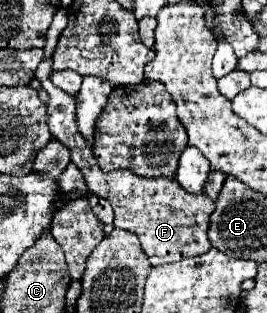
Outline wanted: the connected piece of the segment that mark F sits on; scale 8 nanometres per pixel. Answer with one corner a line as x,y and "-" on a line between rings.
51,57
43,59
35,71
37,81
41,81
43,89
51,97
47,105
49,131
57,141
61,141
71,151
71,161
83,171
85,183
91,189
91,193
111,203
115,211
115,227
127,229
139,237
141,247
145,255
149,257
151,265
175,263
185,257
197,257
197,255
207,253
211,249
211,243
207,239
207,229
209,229
209,217
215,209
215,201
207,197
205,193
199,193
199,195
187,193
175,179
165,179
165,177
147,179
147,177
135,175
129,169
103,173
97,165
97,159
91,153
91,147
87,145
85,137
77,129
73,97
57,89
49,79
51,65
53,65

